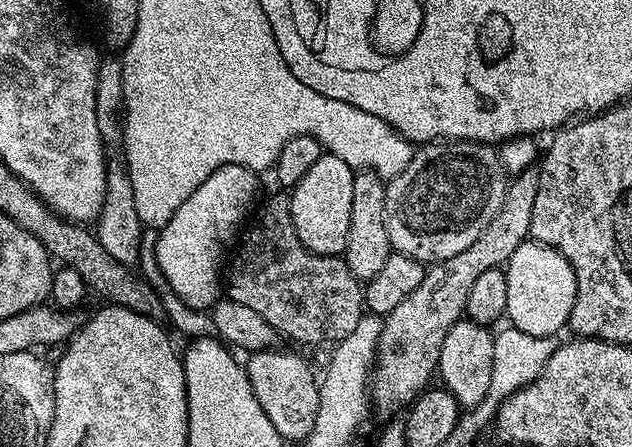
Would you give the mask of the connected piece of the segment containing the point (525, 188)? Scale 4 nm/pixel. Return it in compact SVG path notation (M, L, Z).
M536 168L515 175L504 193L500 213L490 220L482 236L478 236L466 252L458 252L458 256L450 256L450 260L429 265L422 284L418 284L418 288L414 288L414 292L410 292L410 296L406 296L406 300L402 300L402 304L383 319L374 373L370 378L370 402L375 413L376 410L380 414L388 414L391 410L403 411L424 393L431 383L428 381L437 373L446 332L465 317L471 286L482 272L490 272L490 268L495 266L503 267L514 250L529 241L532 232L530 216L534 216L534 196L538 196L539 179L540 171Z

